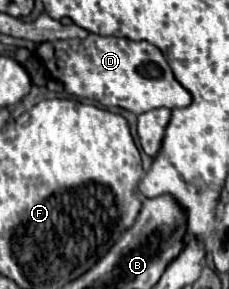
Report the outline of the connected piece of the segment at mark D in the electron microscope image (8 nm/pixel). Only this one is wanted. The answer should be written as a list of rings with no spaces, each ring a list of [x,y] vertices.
[[[87,35],[87,39],[45,41],[35,49],[49,75],[63,83],[65,91],[73,97],[99,101],[105,107],[121,107],[135,115],[157,107],[187,107],[191,95],[183,89],[161,51],[147,41],[129,41],[119,37]]]

